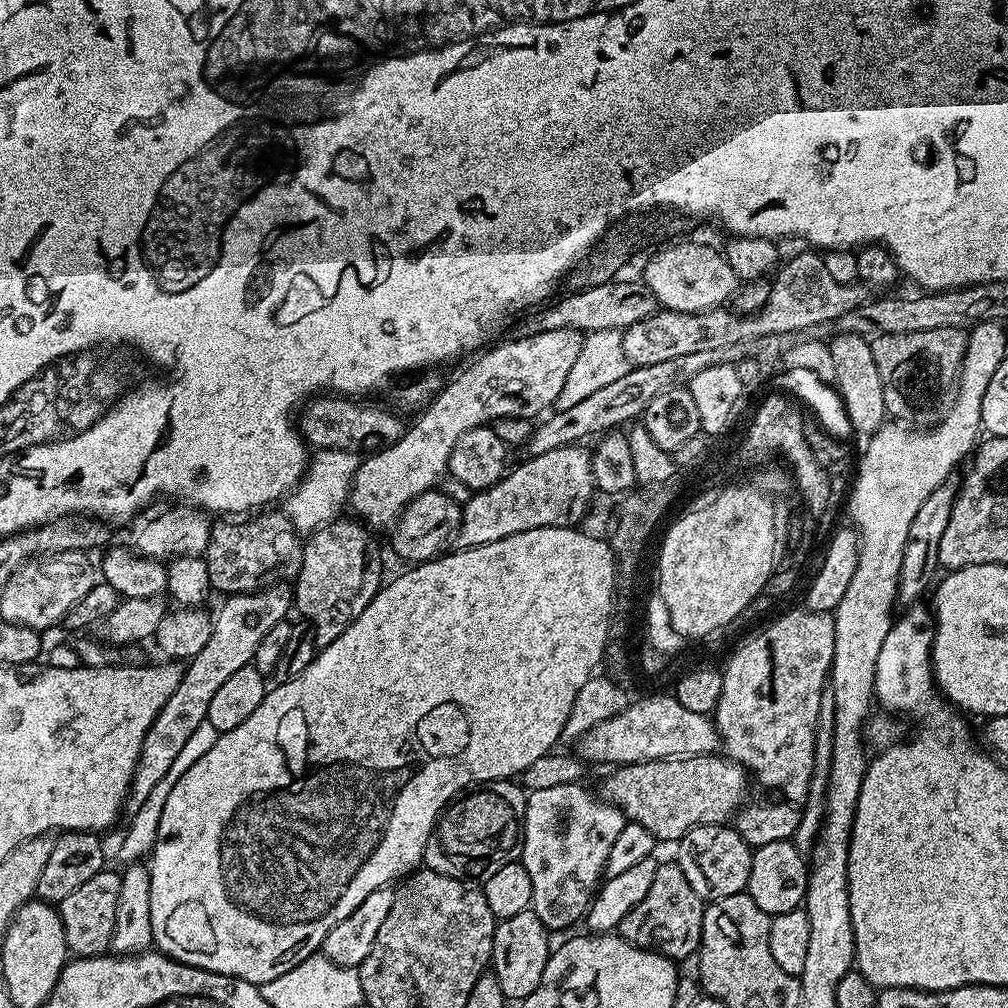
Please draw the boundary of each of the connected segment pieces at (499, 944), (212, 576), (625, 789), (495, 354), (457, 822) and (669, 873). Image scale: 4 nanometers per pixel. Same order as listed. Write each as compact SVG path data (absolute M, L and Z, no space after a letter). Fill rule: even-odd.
M531 910L514 914L514 918L506 918L497 923L492 939L490 968L498 978L498 986L502 986L505 1001L522 1001L534 994L534 990L538 990L538 982L542 982L542 974L550 955L548 936L549 929L544 927L544 923Z
M280 510L267 512L241 519L244 520L241 524L231 524L228 521L231 519L224 518L221 524L211 525L212 533L203 554L211 589L216 588L226 596L247 594L259 587L259 580L264 574L302 558L304 549L301 537L285 513Z
M720 754L621 764L613 772L616 773L604 784L603 795L621 809L631 823L646 826L660 842L679 841L700 824L728 824L732 811L734 814L745 799L745 769Z
M578 329L546 330L544 333L533 336L509 338L510 340L505 344L498 345L497 348L490 349L491 347L489 347L487 350L481 351L477 355L481 356L465 372L458 373L452 381L448 380L443 385L431 403L424 408L426 410L421 414L420 421L413 428L411 425L401 440L381 447L375 454L369 455L372 457L369 458L368 464L372 467L374 475L384 479L384 488L372 488L369 492L364 492L363 475L357 474L353 478L351 492L348 494L346 503L349 509L352 507L351 515L359 518L372 530L384 527L387 529L389 526L395 525L400 513L404 511L405 505L418 494L437 487L442 473L447 469L448 459L456 445L456 440L466 430L487 425L500 416L536 418L543 408L551 409L557 403L558 394L561 393L562 386L566 383L566 376L570 373L571 366L583 349L585 337L585 333Z
M511 779L491 781L491 783L453 799L448 807L441 811L436 821L436 829L433 830L432 837L428 839L428 845L424 851L424 864L431 871L455 880L483 882L490 874L498 874L498 870L502 870L502 866L517 863L522 856L525 803L525 789Z
M661 863L654 874L654 886L650 886L646 898L638 907L628 911L618 932L637 948L655 950L661 956L681 962L699 949L705 907L705 901L694 894L690 882L686 882L686 874L682 874L679 863Z

